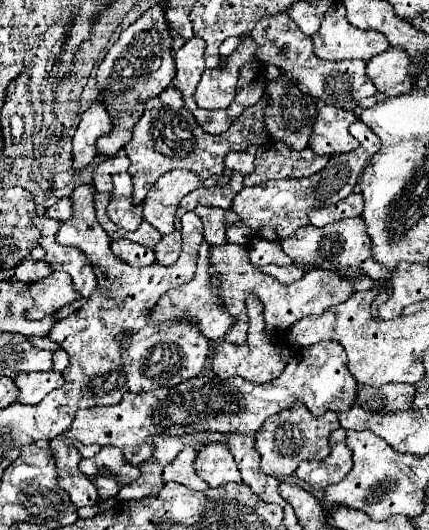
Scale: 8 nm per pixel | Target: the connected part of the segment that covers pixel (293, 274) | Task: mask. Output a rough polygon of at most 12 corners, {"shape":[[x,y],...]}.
{"shape":[[275,263],[259,267],[283,285],[301,279],[303,269]]}

